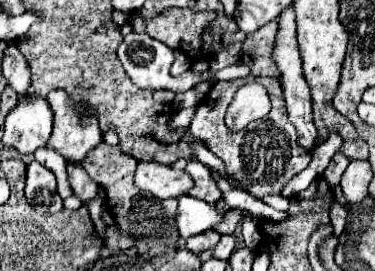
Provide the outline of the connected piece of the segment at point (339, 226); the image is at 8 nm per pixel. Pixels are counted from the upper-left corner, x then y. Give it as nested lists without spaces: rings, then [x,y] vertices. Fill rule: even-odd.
[[[333,199],[329,210],[329,216],[331,224],[333,224],[333,234],[335,234],[335,236],[339,236],[339,234],[343,232],[347,221],[347,215],[347,208]]]

